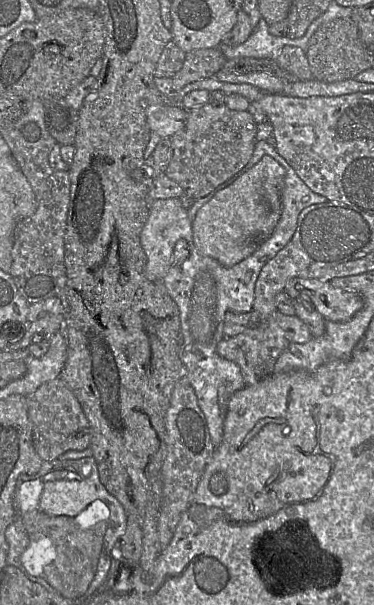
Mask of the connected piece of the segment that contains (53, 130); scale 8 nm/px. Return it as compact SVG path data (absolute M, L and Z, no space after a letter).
M65 97L43 100L44 121L50 135L60 145L73 145L78 129L78 111L74 110Z

